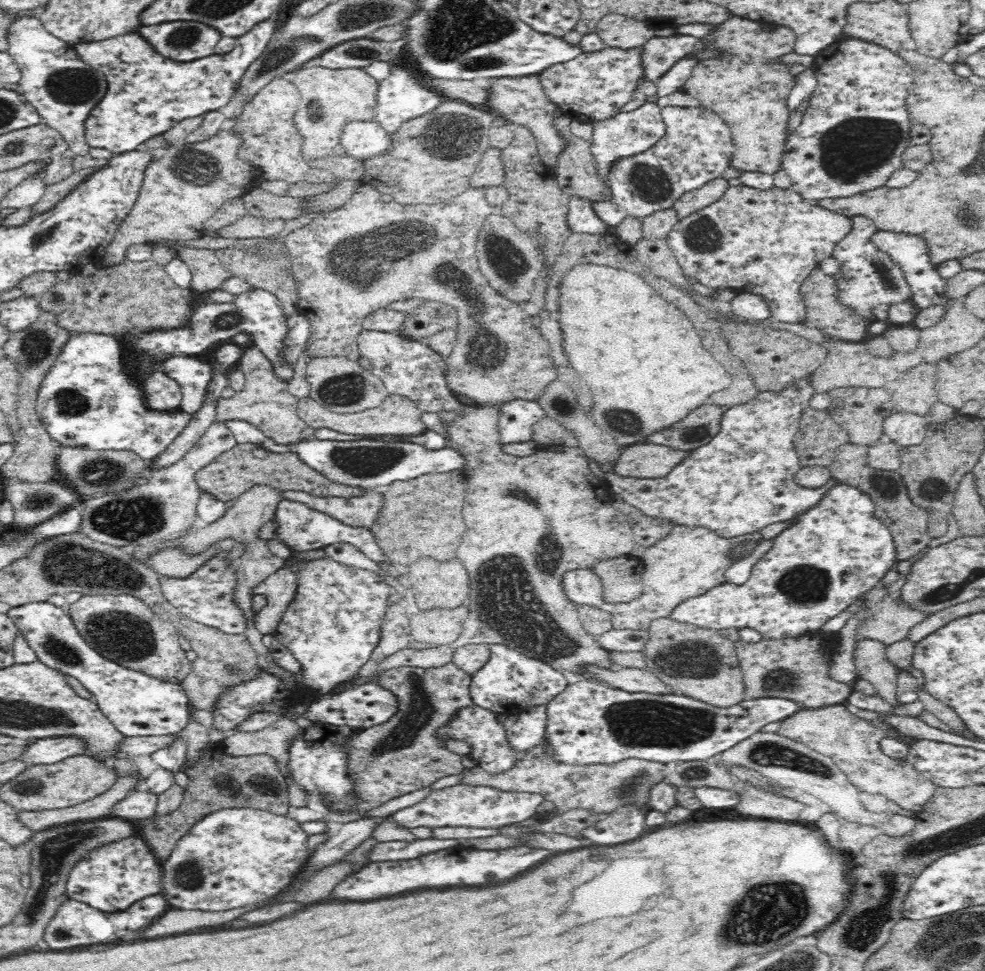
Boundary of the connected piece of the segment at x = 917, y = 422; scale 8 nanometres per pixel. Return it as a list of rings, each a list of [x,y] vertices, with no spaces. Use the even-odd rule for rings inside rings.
[[[897,412],[883,420],[883,432],[902,446],[916,446],[924,440],[928,425],[925,415]]]

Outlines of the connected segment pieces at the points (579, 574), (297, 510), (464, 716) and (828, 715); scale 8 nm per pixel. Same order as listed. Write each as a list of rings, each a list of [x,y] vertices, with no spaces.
[[[578,569],[567,572],[563,576],[565,593],[570,601],[579,605],[588,605],[596,608],[606,608],[603,584],[599,574],[593,569]]]
[[[302,503],[279,504],[275,510],[275,518],[277,518],[278,522],[278,527],[275,529],[275,537],[288,546],[292,555],[298,554],[298,552],[306,552],[306,550],[322,550],[325,545],[334,543],[348,543],[358,548],[368,559],[378,564],[393,564],[378,546],[370,529],[351,528],[323,512],[316,511],[312,507],[303,506]]]
[[[477,705],[463,708],[456,714],[456,718],[450,724],[439,730],[439,736],[463,740],[470,744],[470,747],[472,747],[472,752],[470,752],[472,759],[475,760],[478,767],[484,769],[488,774],[495,775],[506,772],[515,765],[519,755],[508,743],[506,727],[497,720],[497,716],[498,714]]]
[[[844,705],[800,710],[782,722],[779,733],[822,755],[828,755],[858,790],[884,795],[906,810],[919,813],[938,788],[907,761],[898,761],[882,753],[880,741],[894,730],[886,722],[868,722],[858,718]]]

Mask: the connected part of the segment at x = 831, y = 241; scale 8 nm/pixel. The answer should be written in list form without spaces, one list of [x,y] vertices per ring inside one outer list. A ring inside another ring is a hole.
[[[743,184],[730,185],[720,201],[690,214],[684,220],[679,220],[668,234],[667,242],[678,264],[689,278],[696,278],[702,285],[710,288],[759,294],[768,303],[773,320],[796,324],[804,322],[807,313],[800,295],[801,285],[824,258],[832,257],[835,247],[850,232],[850,217],[820,208],[791,188],[772,187],[768,190],[758,190]]]

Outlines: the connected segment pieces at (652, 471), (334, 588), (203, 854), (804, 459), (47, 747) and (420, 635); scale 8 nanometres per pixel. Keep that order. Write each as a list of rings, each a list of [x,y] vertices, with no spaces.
[[[580,268],[572,270],[559,286],[560,291],[560,324],[562,324],[562,332],[564,332],[564,352],[570,358],[570,364],[578,374],[578,378],[586,384],[593,394],[593,407],[591,409],[591,418],[600,429],[611,434],[619,445],[623,447],[622,454],[617,460],[613,470],[623,477],[632,477],[637,479],[655,479],[666,476],[674,467],[677,467],[686,457],[691,455],[691,451],[676,450],[670,446],[652,444],[645,442],[647,438],[655,432],[667,429],[673,424],[678,424],[683,418],[686,418],[694,409],[703,404],[710,403],[710,398],[715,392],[720,392],[724,388],[728,388],[732,384],[730,374],[716,362],[715,357],[703,346],[703,341],[696,332],[694,325],[690,319],[670,302],[662,299],[656,289],[651,284],[642,280],[639,275],[630,270],[622,272],[608,272],[608,274],[588,274],[588,272],[580,272]]]
[[[328,556],[310,561],[288,559],[282,566],[294,573],[297,591],[273,636],[300,663],[303,685],[315,693],[327,695],[337,686],[356,678],[359,670],[370,660],[371,654],[380,642],[382,619],[390,605],[388,597],[393,589],[378,573],[340,564]]]
[[[232,808],[212,811],[196,822],[176,843],[172,854],[161,862],[163,895],[171,908],[218,912],[251,908],[288,887],[304,869],[309,856],[308,836],[300,824],[286,815],[260,808]]]
[[[814,393],[799,420],[794,448],[801,466],[828,467],[835,459],[835,449],[849,442],[849,436],[828,413],[831,396]]]
[[[78,737],[35,739],[29,742],[25,752],[18,758],[26,766],[60,762],[66,758],[83,755],[84,741]]]
[[[466,605],[455,609],[435,608],[420,611],[420,614],[409,617],[411,638],[420,644],[450,644],[454,642],[462,632],[462,622],[468,618]]]

